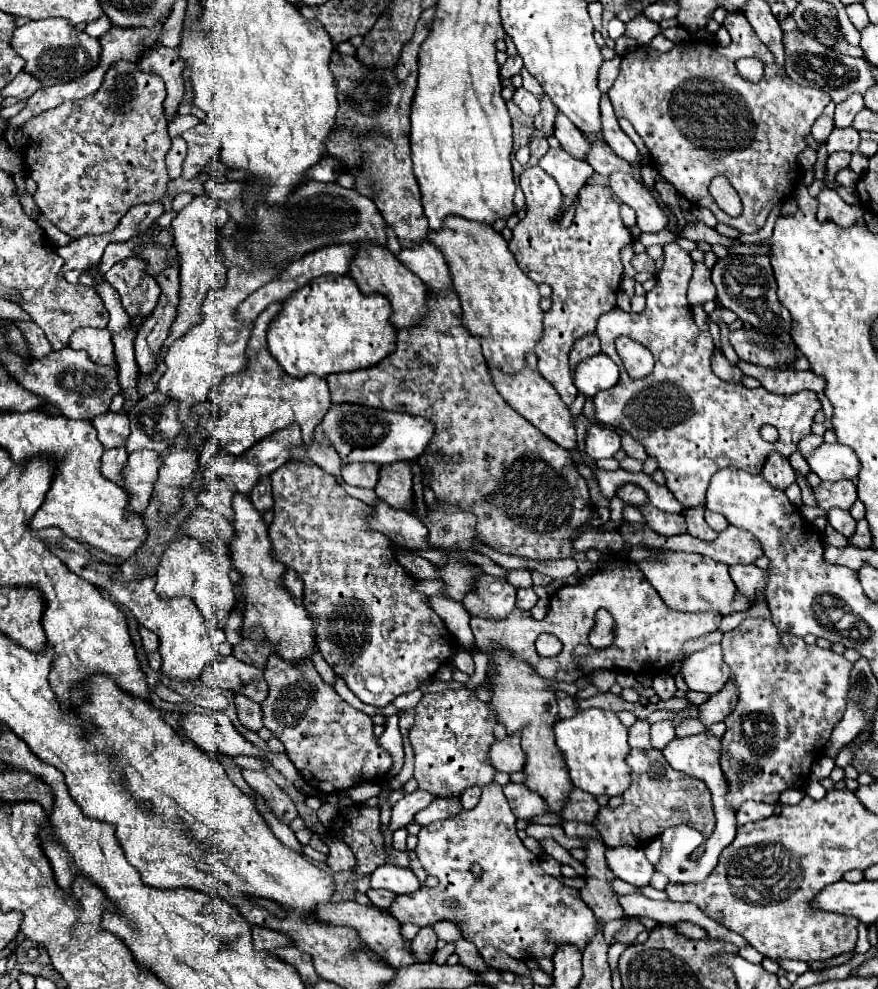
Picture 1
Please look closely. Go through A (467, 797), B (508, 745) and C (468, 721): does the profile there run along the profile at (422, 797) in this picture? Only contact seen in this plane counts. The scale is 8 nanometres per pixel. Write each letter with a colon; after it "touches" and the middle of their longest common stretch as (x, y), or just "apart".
A: apart
B: apart
C: touches (427, 792)

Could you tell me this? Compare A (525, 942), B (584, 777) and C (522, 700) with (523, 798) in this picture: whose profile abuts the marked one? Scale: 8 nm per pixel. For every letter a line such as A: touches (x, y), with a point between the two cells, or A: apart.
A: touches (508, 803)
B: apart
C: touches (538, 794)

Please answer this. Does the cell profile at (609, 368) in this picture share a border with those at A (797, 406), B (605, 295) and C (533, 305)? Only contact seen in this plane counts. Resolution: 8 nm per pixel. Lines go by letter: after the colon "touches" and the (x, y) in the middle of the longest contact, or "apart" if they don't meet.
A: touches (609, 357)
B: touches (572, 383)
C: apart

